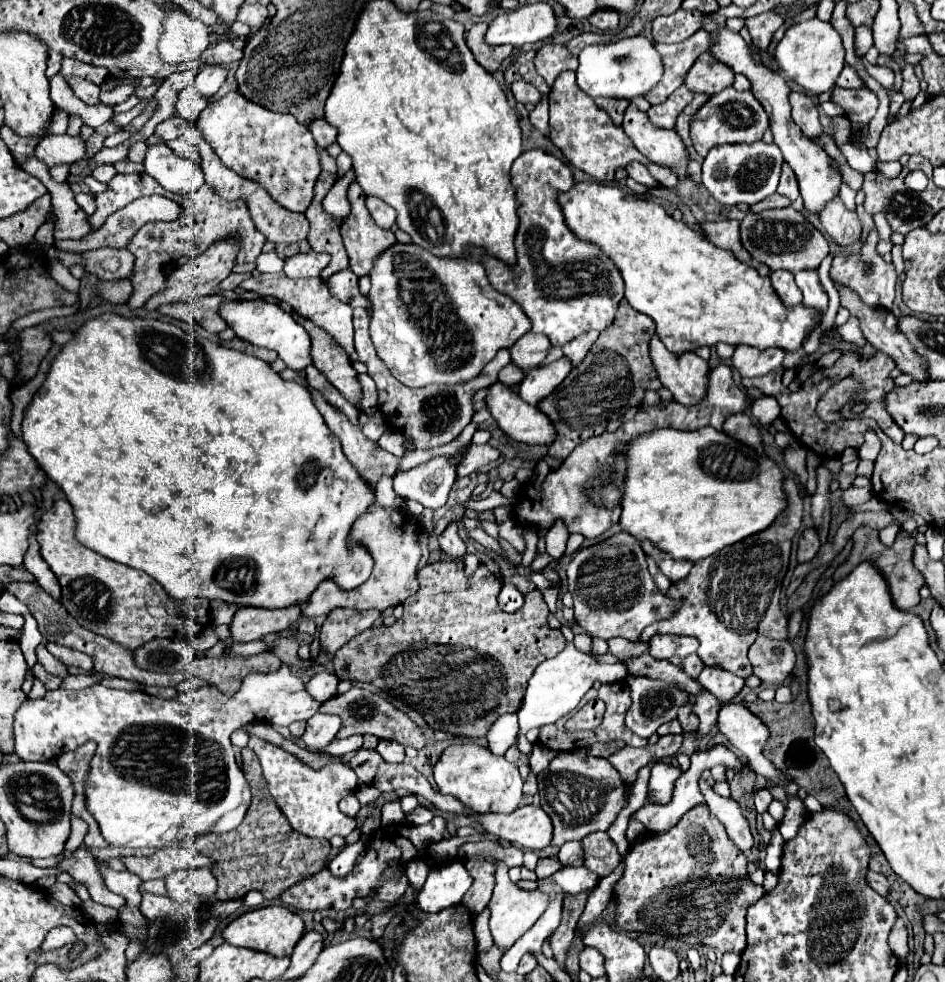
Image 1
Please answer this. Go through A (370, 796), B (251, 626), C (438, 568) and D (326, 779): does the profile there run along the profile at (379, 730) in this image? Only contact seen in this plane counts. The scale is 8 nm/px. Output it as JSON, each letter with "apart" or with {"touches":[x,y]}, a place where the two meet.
{"A":"apart","B":"apart","C":{"touches":[371,688]},"D":"apart"}

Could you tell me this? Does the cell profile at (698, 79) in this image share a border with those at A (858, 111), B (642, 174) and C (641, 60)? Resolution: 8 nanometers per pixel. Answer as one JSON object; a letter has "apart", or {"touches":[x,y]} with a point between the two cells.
{"A":"apart","B":"apart","C":"apart"}

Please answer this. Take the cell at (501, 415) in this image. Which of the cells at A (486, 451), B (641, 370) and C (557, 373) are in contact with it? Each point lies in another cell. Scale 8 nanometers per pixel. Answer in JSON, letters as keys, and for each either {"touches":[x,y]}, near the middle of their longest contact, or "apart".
{"A":"apart","B":{"touches":[550,421]},"C":{"touches":[524,399]}}

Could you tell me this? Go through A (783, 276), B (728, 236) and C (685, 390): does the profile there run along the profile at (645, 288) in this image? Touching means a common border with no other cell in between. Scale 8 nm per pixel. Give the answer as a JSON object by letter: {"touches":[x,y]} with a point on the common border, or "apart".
{"A":{"touches":[778,295]},"B":{"touches":[732,253]},"C":{"touches":[668,349]}}

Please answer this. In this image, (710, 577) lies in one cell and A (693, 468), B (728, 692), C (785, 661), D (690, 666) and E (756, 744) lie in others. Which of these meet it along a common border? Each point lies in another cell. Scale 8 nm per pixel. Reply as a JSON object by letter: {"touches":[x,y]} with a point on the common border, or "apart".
{"A":{"touches":[747,537]},"B":{"touches":[725,669]},"C":{"touches":[752,644]},"D":{"touches":[700,658]},"E":"apart"}

